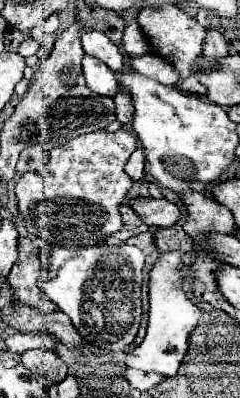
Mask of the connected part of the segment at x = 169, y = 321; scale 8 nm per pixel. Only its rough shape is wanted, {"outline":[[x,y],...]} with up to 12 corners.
{"outline":[[183,251],[149,271],[149,327],[125,363],[175,377],[203,311]]}

